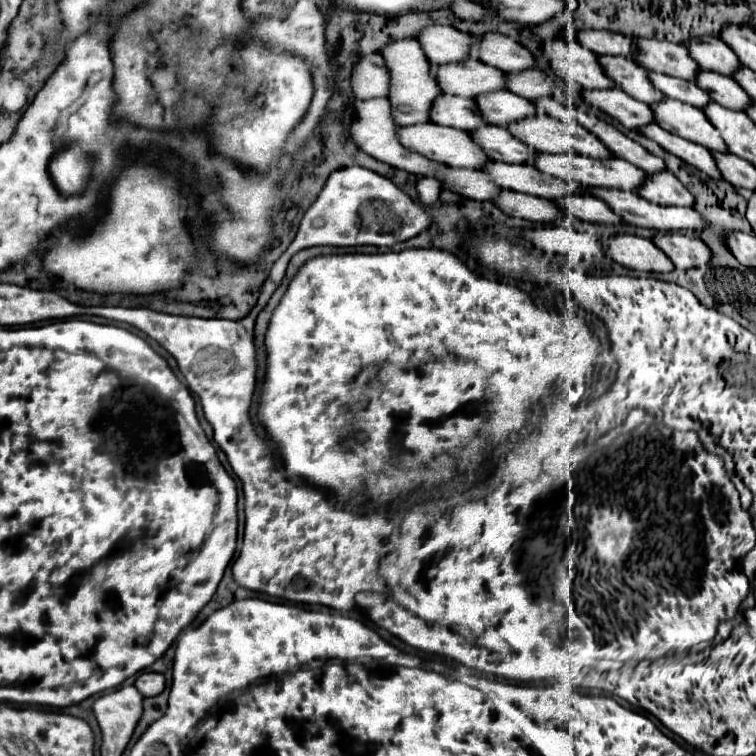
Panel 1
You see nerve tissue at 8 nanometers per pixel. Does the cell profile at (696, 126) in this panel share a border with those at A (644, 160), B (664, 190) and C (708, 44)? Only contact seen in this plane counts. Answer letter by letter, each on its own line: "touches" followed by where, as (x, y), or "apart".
A: apart
B: apart
C: apart

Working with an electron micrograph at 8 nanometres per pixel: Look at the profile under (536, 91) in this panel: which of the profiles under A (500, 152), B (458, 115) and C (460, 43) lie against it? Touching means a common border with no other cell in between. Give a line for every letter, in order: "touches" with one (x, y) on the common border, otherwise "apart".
A: apart
B: apart
C: apart

